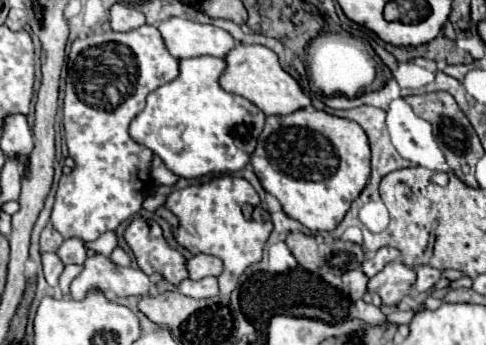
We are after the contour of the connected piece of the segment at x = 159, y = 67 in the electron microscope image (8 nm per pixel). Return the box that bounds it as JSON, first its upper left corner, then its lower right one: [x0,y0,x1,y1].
[51,25,179,241]

